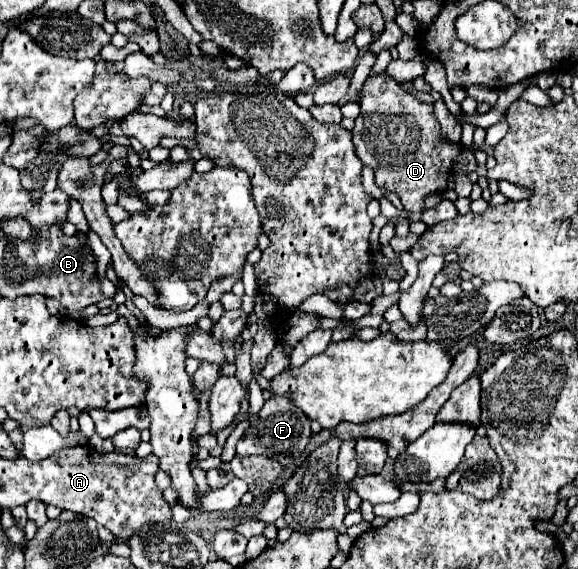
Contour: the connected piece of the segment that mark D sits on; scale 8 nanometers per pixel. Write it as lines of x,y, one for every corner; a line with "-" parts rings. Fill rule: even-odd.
386,72
368,76
362,88
360,116
352,130
352,142
360,160
374,168
376,184
388,192
398,194
406,212
420,212
424,198
446,188
446,178
452,174
452,160
458,156
460,146
442,138
440,124
432,106
414,98
398,82
390,80
-
378,116
400,118
402,124
378,124

